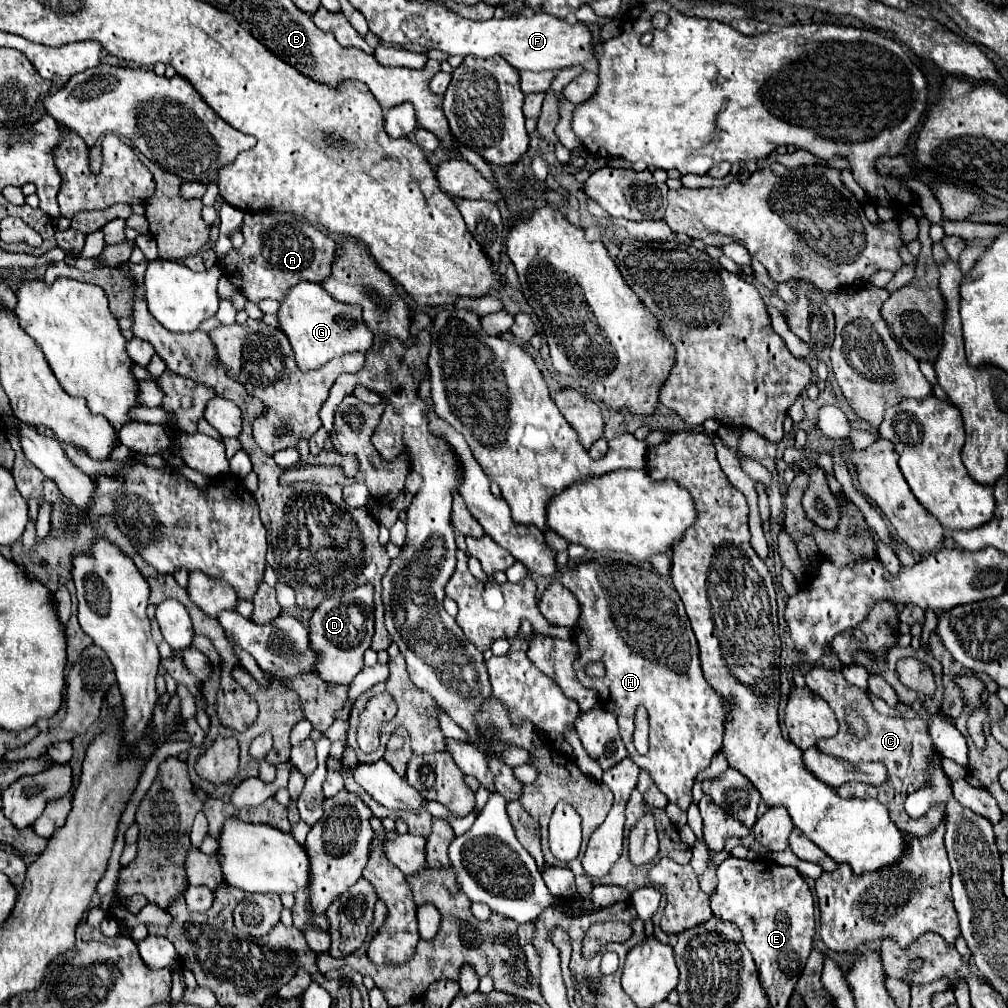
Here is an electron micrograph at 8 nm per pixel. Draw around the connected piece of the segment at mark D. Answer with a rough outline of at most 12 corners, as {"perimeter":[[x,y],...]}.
{"perimeter":[[374,587],[324,599],[310,621],[318,675],[350,685],[374,635]]}

